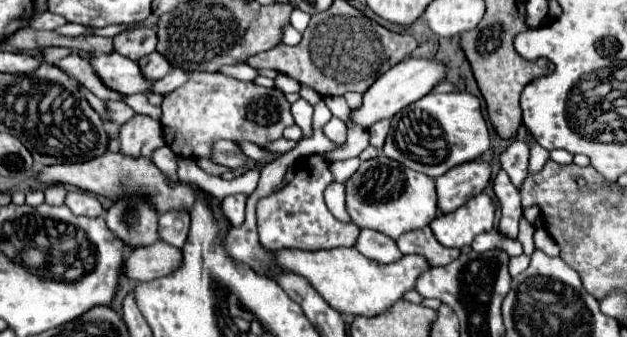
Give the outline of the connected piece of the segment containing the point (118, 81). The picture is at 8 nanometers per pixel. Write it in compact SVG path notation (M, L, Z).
M117 53L99 55L91 59L91 65L107 87L123 95L147 93L149 87L153 87L153 83L149 83L149 79L141 75L141 67L137 67L137 63L125 59L123 55Z

